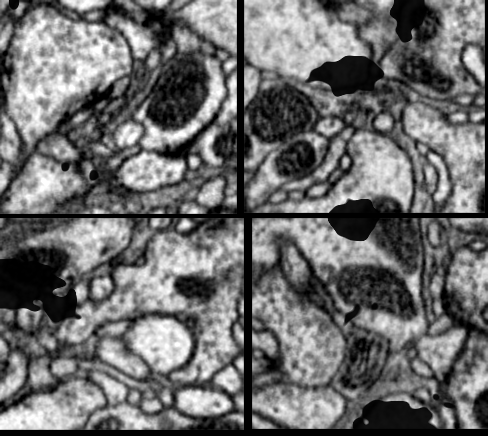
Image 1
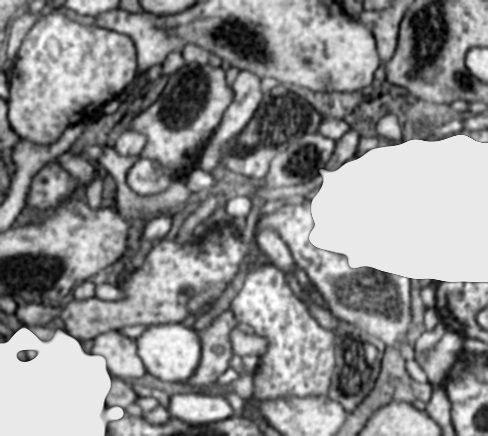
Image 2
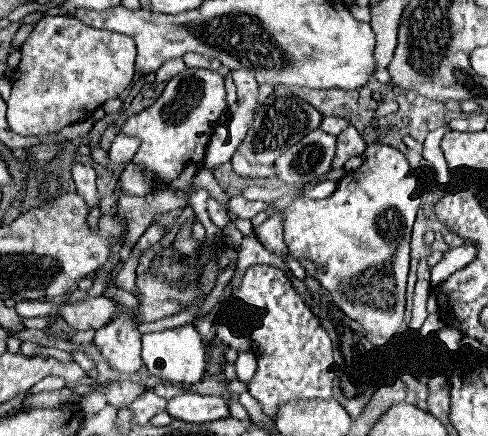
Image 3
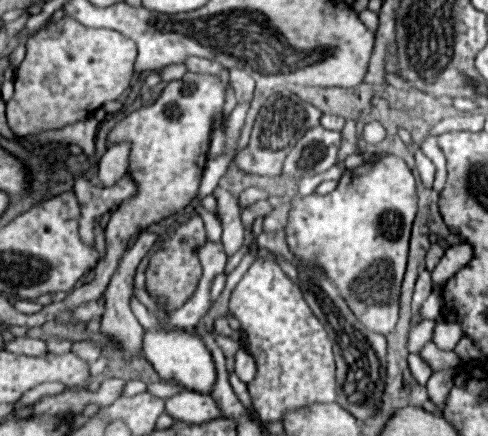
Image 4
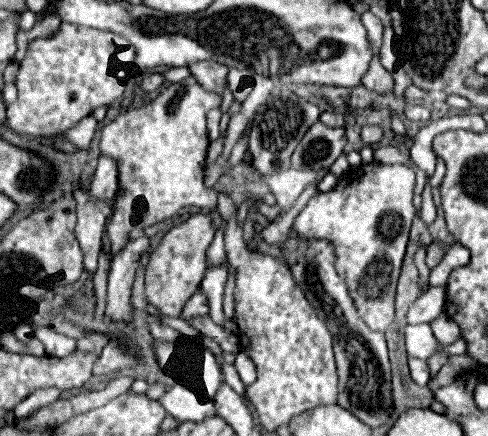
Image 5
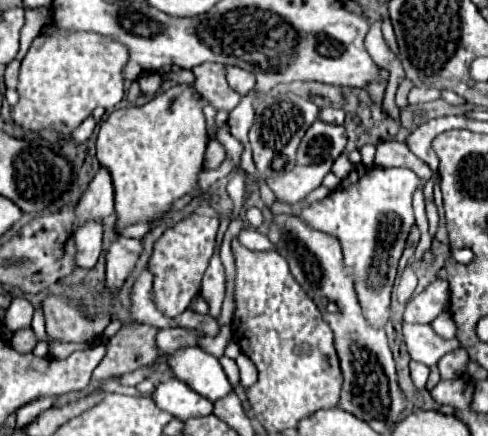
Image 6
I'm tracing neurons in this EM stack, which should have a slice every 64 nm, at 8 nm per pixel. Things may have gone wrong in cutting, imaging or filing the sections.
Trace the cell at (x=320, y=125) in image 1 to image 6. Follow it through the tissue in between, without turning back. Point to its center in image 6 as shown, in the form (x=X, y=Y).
(x=333, y=116)

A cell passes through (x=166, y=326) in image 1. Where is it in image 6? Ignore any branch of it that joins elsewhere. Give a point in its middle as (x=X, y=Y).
(x=200, y=370)

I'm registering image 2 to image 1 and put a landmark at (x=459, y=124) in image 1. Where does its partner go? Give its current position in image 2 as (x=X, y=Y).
(x=462, y=129)

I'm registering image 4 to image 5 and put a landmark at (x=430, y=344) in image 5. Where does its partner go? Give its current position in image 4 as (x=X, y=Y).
(x=430, y=344)

